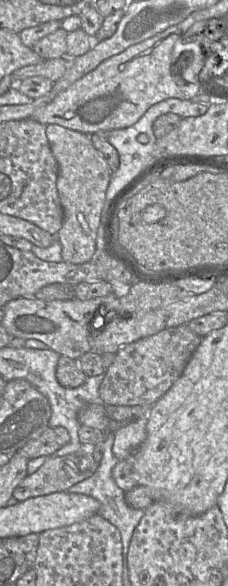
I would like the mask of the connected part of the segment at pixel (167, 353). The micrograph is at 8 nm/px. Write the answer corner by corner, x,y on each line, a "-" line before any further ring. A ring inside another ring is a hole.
182,324
121,347
100,384
100,401
105,406
153,406
181,376
200,342
201,337

